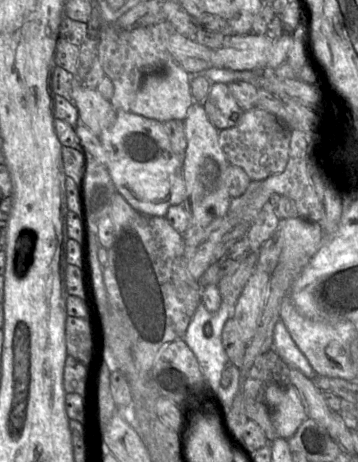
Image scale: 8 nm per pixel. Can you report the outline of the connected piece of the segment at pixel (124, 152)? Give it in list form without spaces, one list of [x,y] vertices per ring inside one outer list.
[[[117,110],[114,123],[97,136],[108,154],[106,167],[116,192],[134,209],[146,215],[165,216],[170,206],[183,204],[186,197],[184,154],[174,151],[162,122]]]

